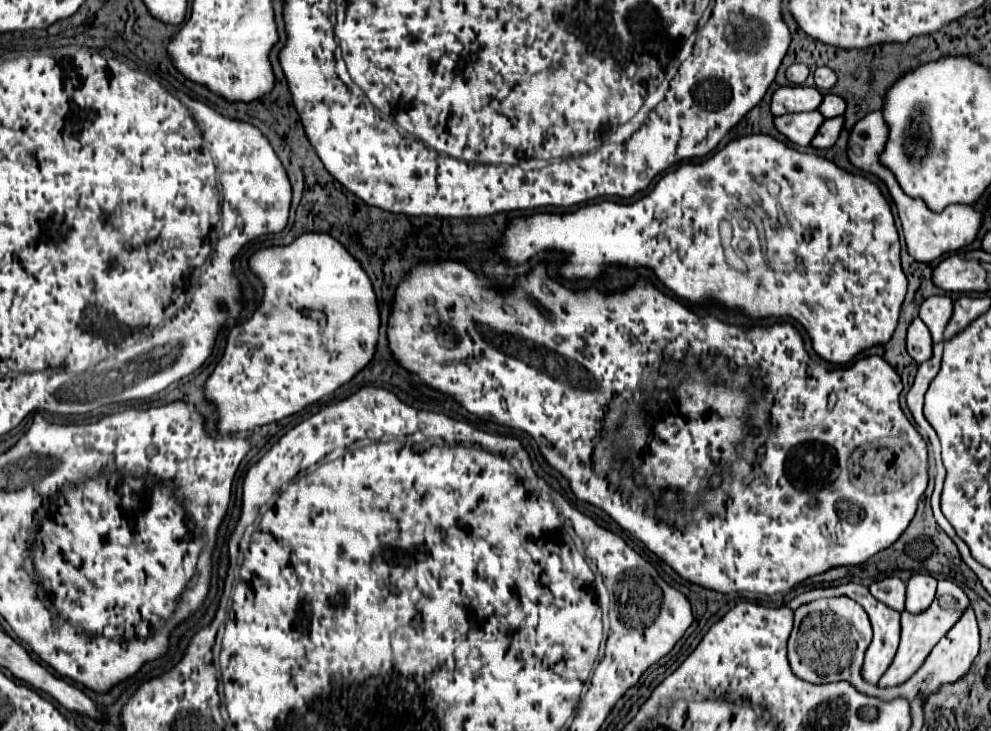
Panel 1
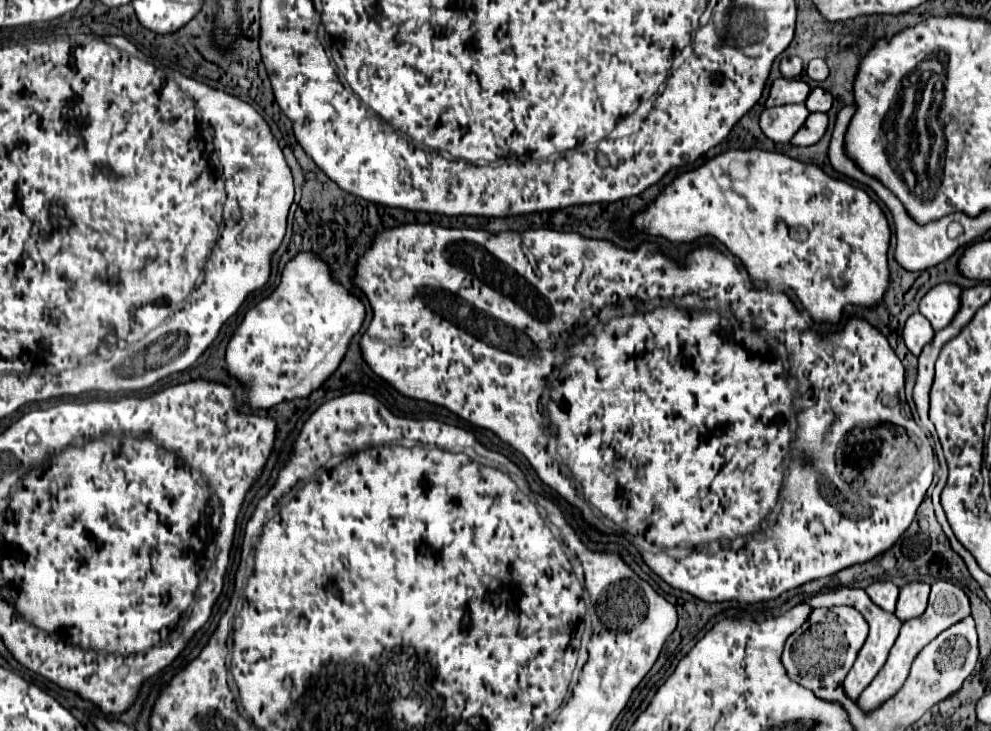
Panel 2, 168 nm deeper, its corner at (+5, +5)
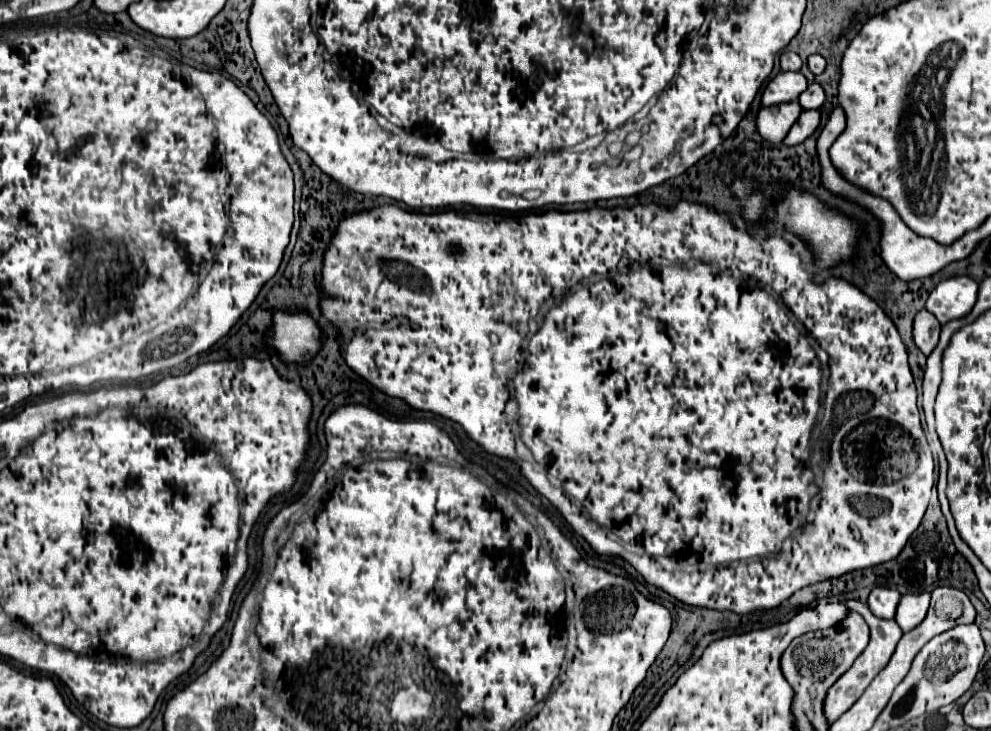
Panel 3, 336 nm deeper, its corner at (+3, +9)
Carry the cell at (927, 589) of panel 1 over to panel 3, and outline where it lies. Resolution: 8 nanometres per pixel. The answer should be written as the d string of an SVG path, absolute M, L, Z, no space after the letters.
M922 592L922 594L904 594L900 598L898 610L896 610L896 622L902 628L902 632L910 632L912 628L916 628L928 612L928 604L930 604L930 594Z

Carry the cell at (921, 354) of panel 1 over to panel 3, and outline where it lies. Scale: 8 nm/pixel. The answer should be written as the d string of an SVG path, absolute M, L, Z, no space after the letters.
M920 310L914 318L914 342L916 346L922 350L924 356L930 356L932 350L938 344L940 338L940 322L936 320L936 316L932 316L932 312L928 310Z

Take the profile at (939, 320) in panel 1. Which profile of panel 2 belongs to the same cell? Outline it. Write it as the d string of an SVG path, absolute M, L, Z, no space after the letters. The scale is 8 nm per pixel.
M938 284L920 300L920 314L928 318L934 330L946 328L960 306L960 288L954 284Z

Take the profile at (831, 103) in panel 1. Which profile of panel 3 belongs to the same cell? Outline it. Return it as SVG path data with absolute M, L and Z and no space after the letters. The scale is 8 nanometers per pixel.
M808 84L808 88L798 96L798 104L804 110L818 110L824 104L824 90L820 84Z

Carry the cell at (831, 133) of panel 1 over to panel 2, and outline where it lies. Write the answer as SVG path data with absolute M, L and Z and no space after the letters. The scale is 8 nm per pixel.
M820 112L810 114L808 120L804 122L804 126L792 138L792 144L796 144L796 146L812 146L824 136L826 128L828 128L828 116L826 114L820 114Z

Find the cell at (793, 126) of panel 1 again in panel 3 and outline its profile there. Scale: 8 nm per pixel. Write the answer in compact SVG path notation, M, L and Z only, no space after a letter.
M786 102L786 104L760 108L756 116L758 134L772 144L780 144L784 136L788 134L788 128L792 128L792 124L798 120L800 112L802 108L798 102Z

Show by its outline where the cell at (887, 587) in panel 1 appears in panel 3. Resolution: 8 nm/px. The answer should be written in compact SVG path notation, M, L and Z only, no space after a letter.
M876 586L870 596L868 596L868 608L874 616L890 620L896 614L896 606L900 600L900 592L894 588L884 588L884 586Z

